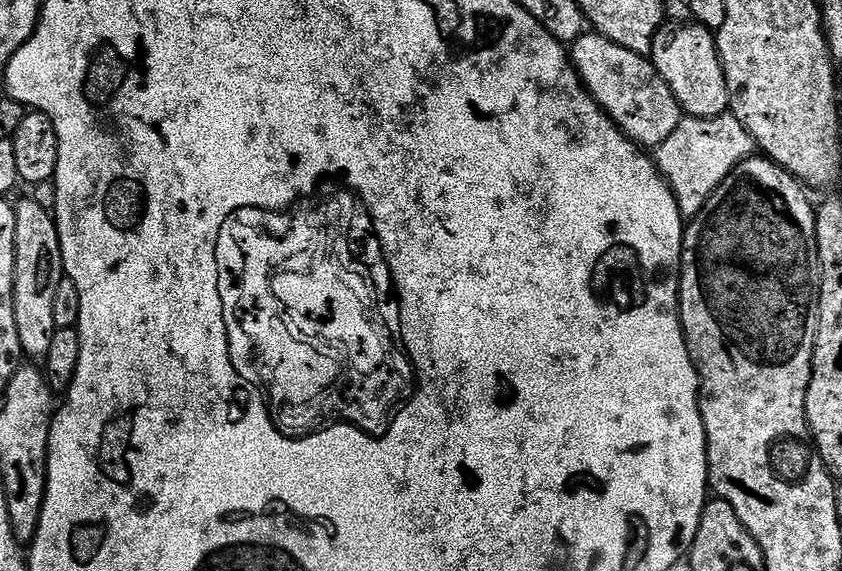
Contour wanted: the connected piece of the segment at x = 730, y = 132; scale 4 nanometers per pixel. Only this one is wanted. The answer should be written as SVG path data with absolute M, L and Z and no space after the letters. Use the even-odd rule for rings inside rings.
M725 114L715 118L700 118L676 129L676 133L662 142L654 152L654 163L660 175L668 182L681 213L696 216L708 204L708 199L724 184L728 175L737 171L738 165L757 151L756 142L738 122L738 118Z

